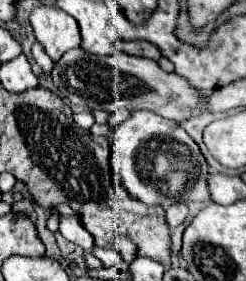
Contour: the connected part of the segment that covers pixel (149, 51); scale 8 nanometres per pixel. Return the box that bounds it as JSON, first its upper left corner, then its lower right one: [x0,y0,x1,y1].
[117,41,161,61]

